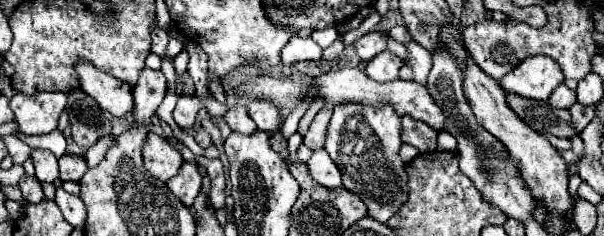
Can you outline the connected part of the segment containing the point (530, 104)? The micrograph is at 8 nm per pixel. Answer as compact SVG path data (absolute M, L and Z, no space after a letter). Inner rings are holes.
M507 93L509 107L535 131L551 133L555 137L575 137L577 129L571 123L571 115L565 109L553 109L547 101L529 101L527 97L515 97Z

